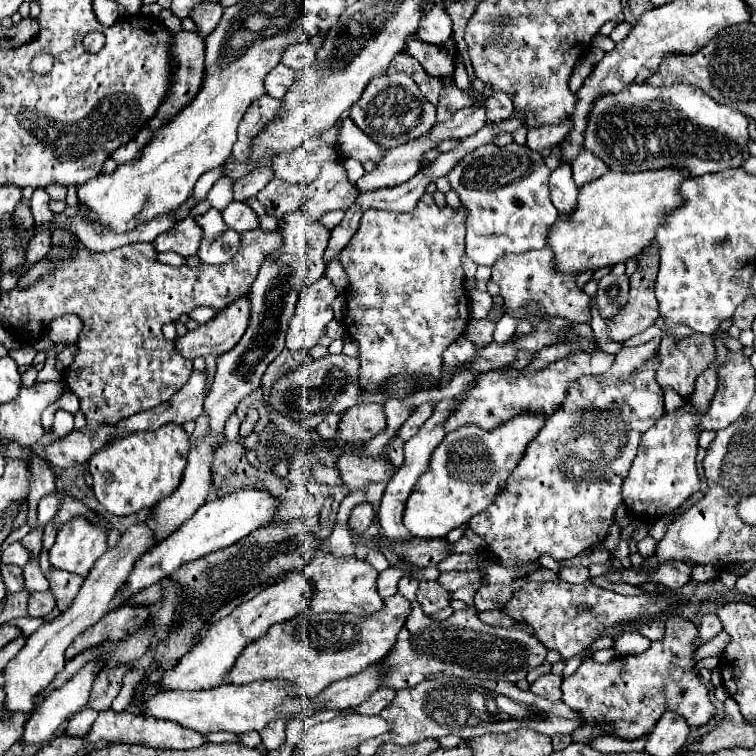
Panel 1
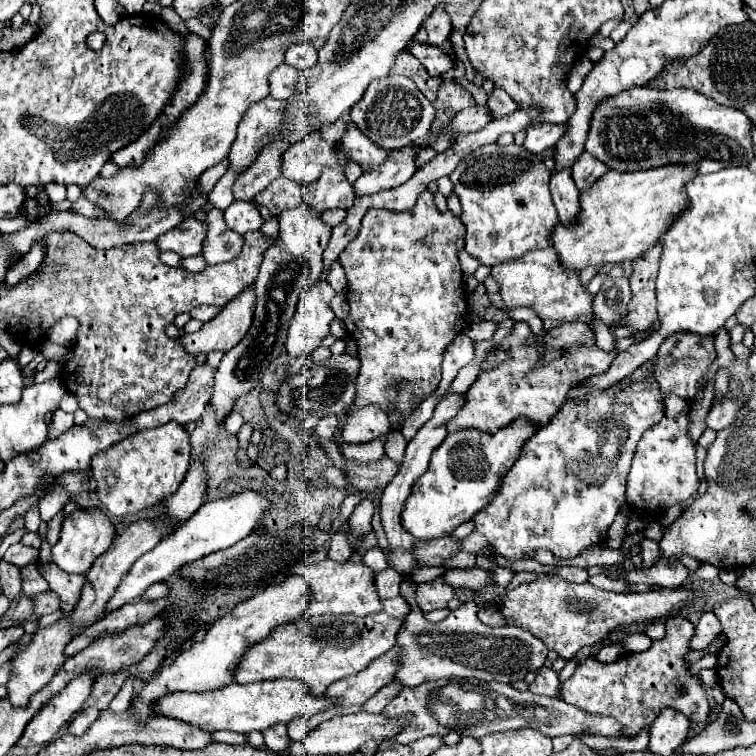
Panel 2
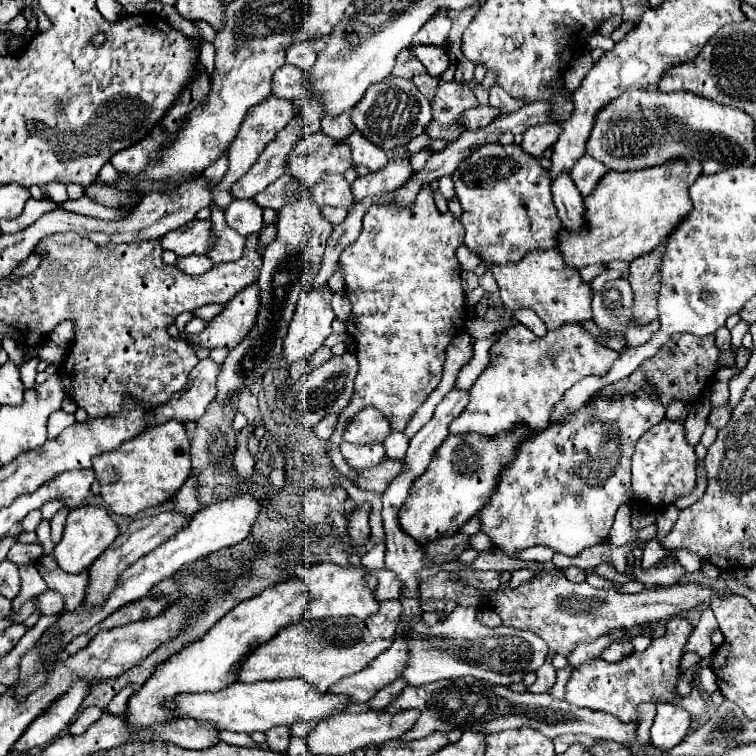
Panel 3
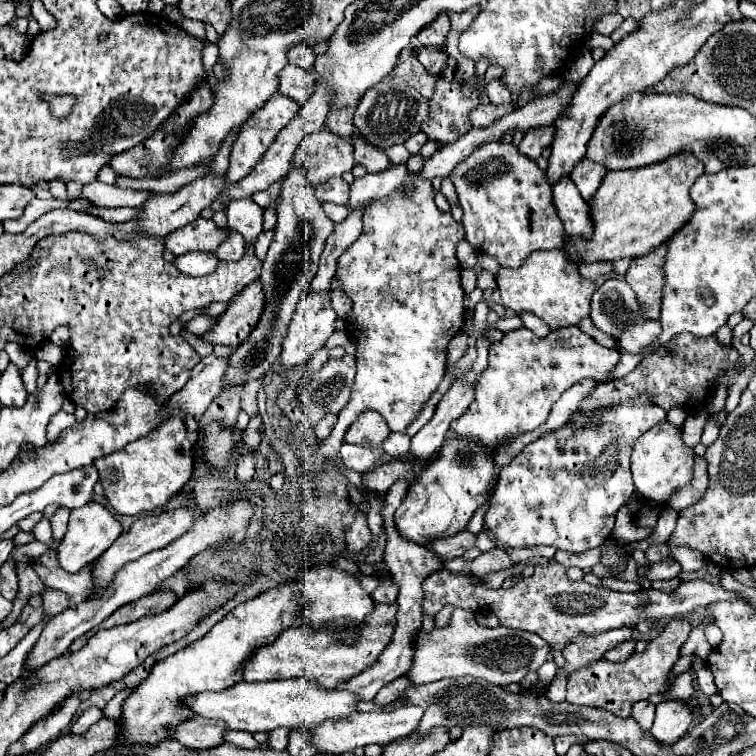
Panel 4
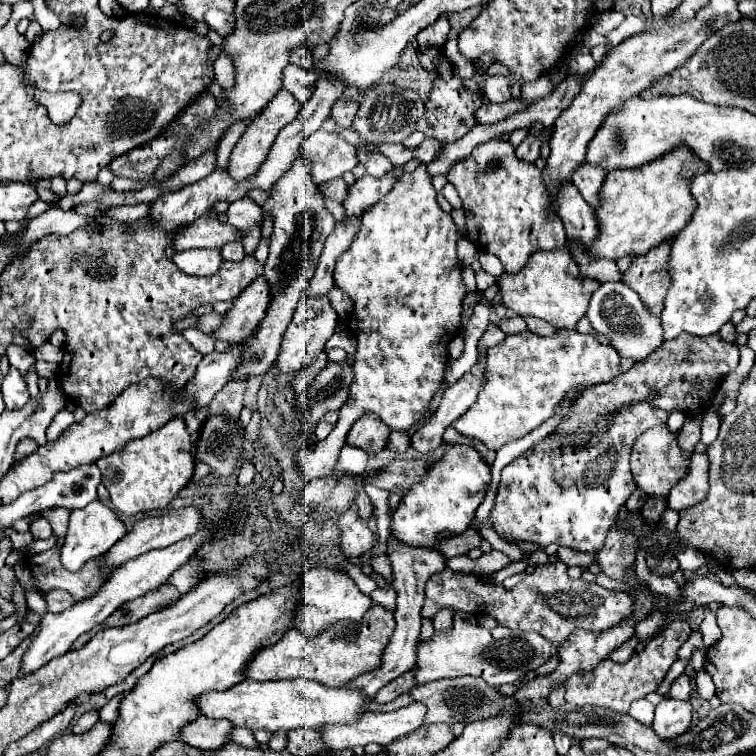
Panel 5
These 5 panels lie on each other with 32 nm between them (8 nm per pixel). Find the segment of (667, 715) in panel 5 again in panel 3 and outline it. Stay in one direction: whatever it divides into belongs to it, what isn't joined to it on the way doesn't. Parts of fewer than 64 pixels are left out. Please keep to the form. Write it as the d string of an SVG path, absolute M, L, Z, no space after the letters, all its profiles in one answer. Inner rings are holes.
M660 704L650 730L652 736L650 744L660 752L668 752L684 740L688 726L690 726L688 712L672 704Z

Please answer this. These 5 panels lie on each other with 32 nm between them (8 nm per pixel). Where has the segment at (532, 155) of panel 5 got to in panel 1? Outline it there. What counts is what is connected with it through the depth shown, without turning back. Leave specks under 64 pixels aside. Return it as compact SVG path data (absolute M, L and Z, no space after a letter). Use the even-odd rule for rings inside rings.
M570 118L564 120L564 124L544 124L544 126L538 126L538 128L530 128L526 146L536 150L536 152L542 152L544 148L552 148L566 138L570 128L572 128Z

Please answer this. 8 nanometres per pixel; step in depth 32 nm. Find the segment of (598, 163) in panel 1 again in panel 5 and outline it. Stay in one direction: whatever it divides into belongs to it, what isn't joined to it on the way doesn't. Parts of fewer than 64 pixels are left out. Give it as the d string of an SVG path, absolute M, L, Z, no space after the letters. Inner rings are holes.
M580 164L580 168L576 168L576 176L572 176L574 186L580 190L582 198L590 204L590 206L598 206L600 198L598 198L598 190L602 186L606 178L604 168L596 168L596 164Z

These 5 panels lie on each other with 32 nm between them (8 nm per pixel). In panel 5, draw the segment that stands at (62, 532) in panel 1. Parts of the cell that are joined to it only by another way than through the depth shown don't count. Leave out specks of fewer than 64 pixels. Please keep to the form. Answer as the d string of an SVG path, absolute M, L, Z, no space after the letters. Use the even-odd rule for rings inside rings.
M94 500L92 504L80 508L80 510L72 510L70 512L70 526L68 526L68 534L64 538L64 544L60 548L60 562L66 570L76 572L80 570L88 560L102 556L104 552L108 552L108 548L112 548L112 544L116 540L120 540L126 534L124 524L118 520L118 516L106 508L102 502Z

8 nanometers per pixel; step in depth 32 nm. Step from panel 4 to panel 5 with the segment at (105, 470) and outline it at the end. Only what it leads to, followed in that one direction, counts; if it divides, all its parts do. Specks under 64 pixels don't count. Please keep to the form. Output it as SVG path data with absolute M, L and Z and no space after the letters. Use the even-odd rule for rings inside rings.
M176 416L168 420L168 424L164 424L156 432L132 440L122 450L100 458L96 466L102 472L102 484L106 486L110 500L118 512L132 516L138 512L166 508L194 474L192 442L184 418Z

